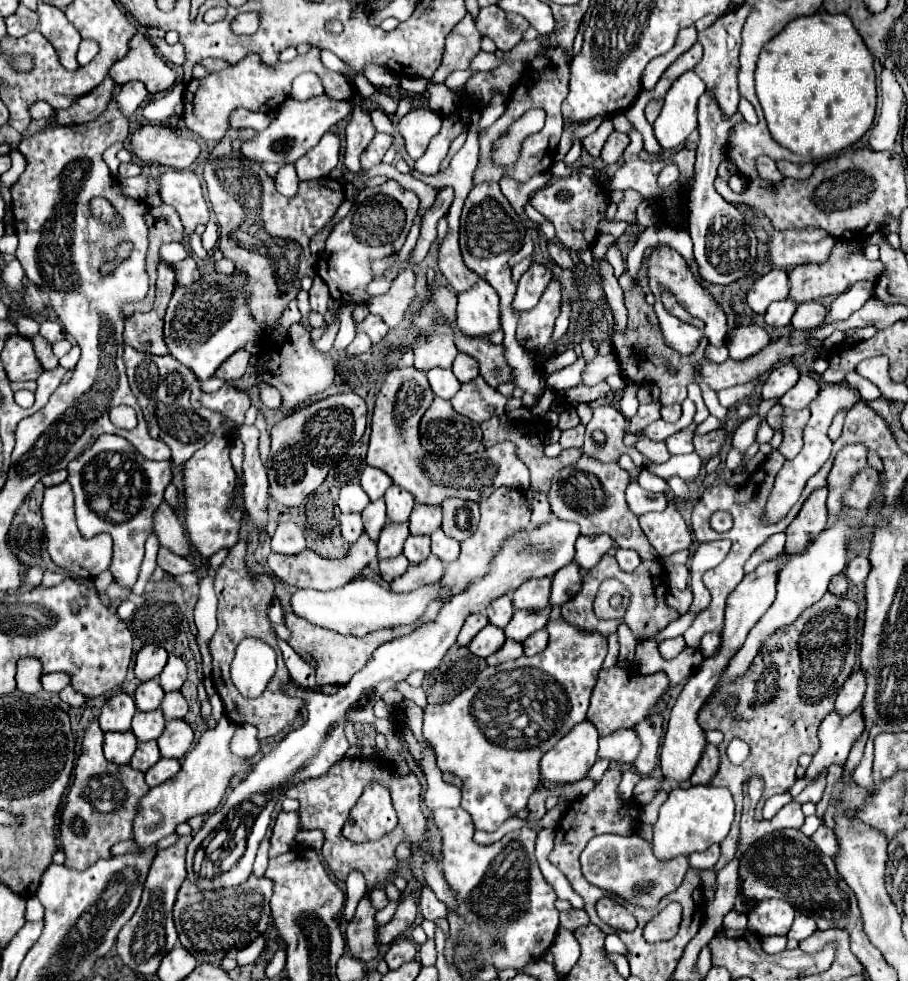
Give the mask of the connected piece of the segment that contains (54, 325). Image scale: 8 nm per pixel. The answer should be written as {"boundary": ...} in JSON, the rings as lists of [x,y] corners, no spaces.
{"boundary":[[[43,320],[41,322],[41,336],[45,336],[53,344],[53,342],[65,338],[65,332],[57,320]]]}

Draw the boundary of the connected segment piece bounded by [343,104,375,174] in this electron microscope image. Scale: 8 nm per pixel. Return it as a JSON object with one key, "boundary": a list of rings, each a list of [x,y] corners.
{"boundary":[[[357,104],[347,124],[347,146],[345,146],[345,160],[343,160],[347,170],[355,174],[361,170],[359,156],[369,146],[373,136],[375,136],[375,126],[369,118],[369,112]]]}

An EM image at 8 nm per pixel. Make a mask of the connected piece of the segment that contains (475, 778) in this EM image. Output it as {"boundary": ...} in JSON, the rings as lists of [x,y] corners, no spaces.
{"boundary":[[[557,618],[547,624],[549,646],[535,656],[521,656],[511,662],[489,666],[475,678],[475,684],[459,696],[443,704],[427,704],[423,708],[423,736],[437,752],[437,766],[453,772],[463,780],[461,808],[473,816],[477,830],[497,830],[505,820],[513,818],[527,806],[529,796],[541,782],[539,760],[551,750],[575,724],[585,720],[589,696],[597,682],[597,674],[607,656],[607,638],[597,632],[581,632]]]}

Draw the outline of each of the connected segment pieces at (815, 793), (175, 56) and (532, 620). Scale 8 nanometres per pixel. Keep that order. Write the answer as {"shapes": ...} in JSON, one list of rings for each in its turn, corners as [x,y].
{"shapes":[[[[821,776],[819,780],[807,784],[805,790],[797,796],[797,800],[799,800],[801,804],[803,804],[803,802],[813,802],[813,804],[817,804],[817,802],[821,800],[821,796],[823,796],[823,790],[825,790],[825,776]]],[[[151,36],[151,40],[149,40],[149,42],[157,48],[159,56],[167,58],[167,60],[169,60],[169,62],[173,62],[175,66],[181,66],[181,64],[185,62],[185,52],[183,52],[183,44],[181,44],[181,42],[177,42],[177,44],[169,46],[163,38],[153,38],[153,36]]],[[[543,608],[539,612],[517,610],[515,616],[511,618],[511,624],[507,624],[507,628],[505,628],[505,636],[511,640],[517,640],[517,642],[523,642],[533,632],[545,628],[545,624],[549,620],[549,612],[551,612],[551,608]]]]}

